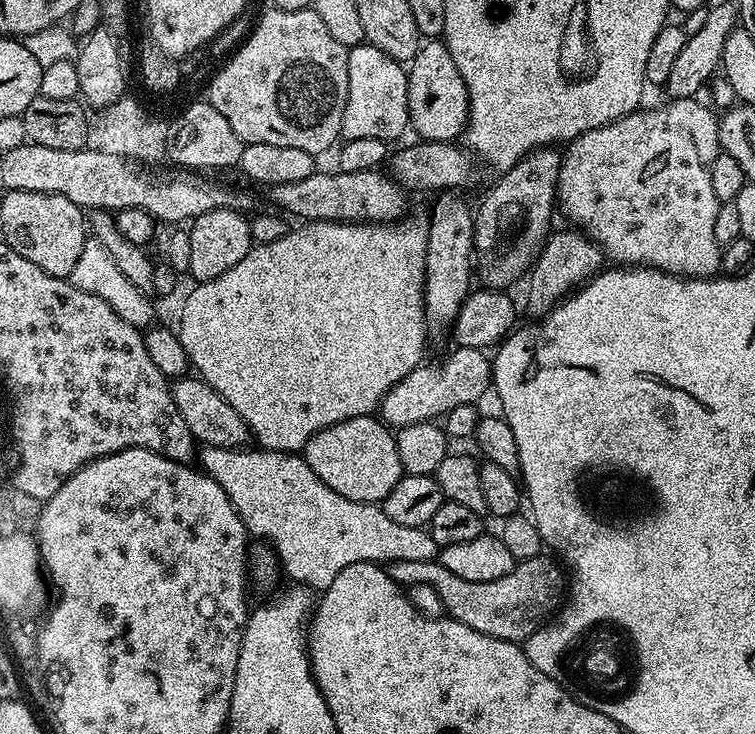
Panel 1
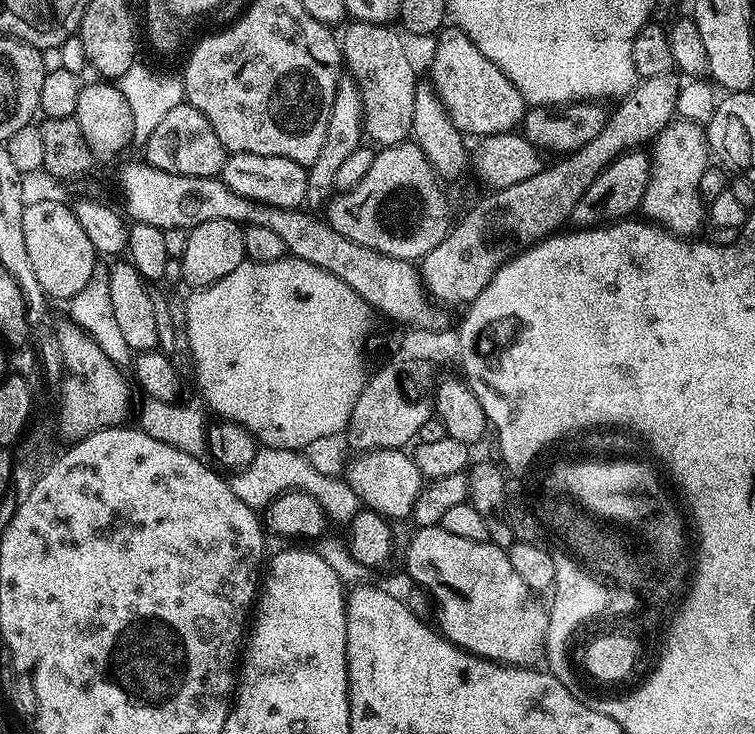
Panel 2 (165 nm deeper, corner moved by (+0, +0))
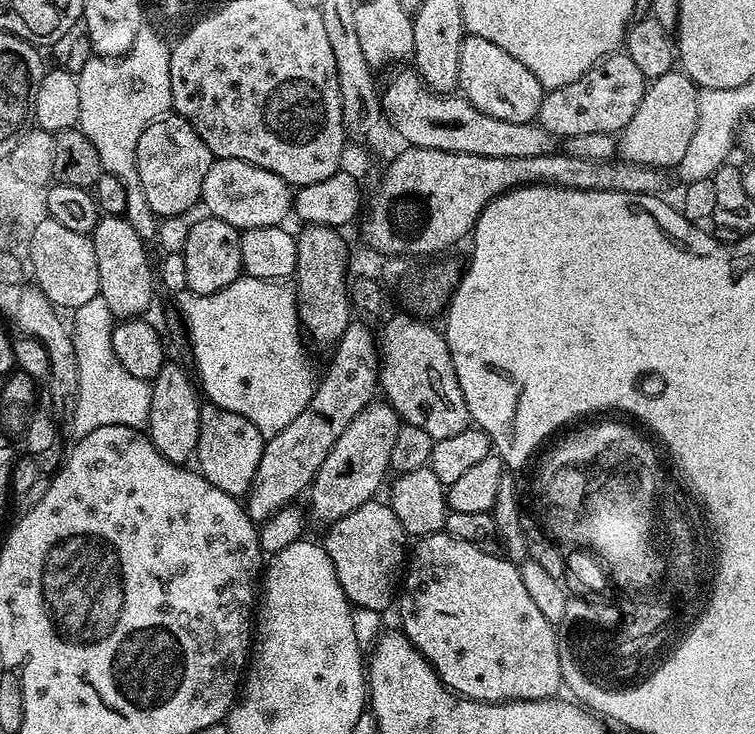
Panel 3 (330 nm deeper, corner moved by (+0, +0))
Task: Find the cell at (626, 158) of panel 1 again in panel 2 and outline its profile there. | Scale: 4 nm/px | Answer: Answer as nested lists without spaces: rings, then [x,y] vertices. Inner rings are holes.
[[[681,119],[669,124],[651,145],[648,185],[640,208],[651,223],[674,236],[695,237],[695,232],[706,224],[706,202],[700,197],[700,183],[702,174],[710,167],[708,148],[710,140],[705,129]]]

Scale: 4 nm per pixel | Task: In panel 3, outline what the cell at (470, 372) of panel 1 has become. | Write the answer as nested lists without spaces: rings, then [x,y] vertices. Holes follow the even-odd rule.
[[[371,402],[346,426],[310,485],[312,512],[318,519],[331,522],[342,518],[377,495],[384,475],[389,475],[390,450],[401,423],[391,404]]]

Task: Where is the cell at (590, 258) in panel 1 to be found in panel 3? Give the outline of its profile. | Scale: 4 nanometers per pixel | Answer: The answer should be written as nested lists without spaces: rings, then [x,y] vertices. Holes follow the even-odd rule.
[[[682,70],[667,72],[651,81],[645,87],[638,110],[634,110],[634,118],[618,133],[619,159],[665,170],[679,166],[698,126],[699,97],[696,83]]]

